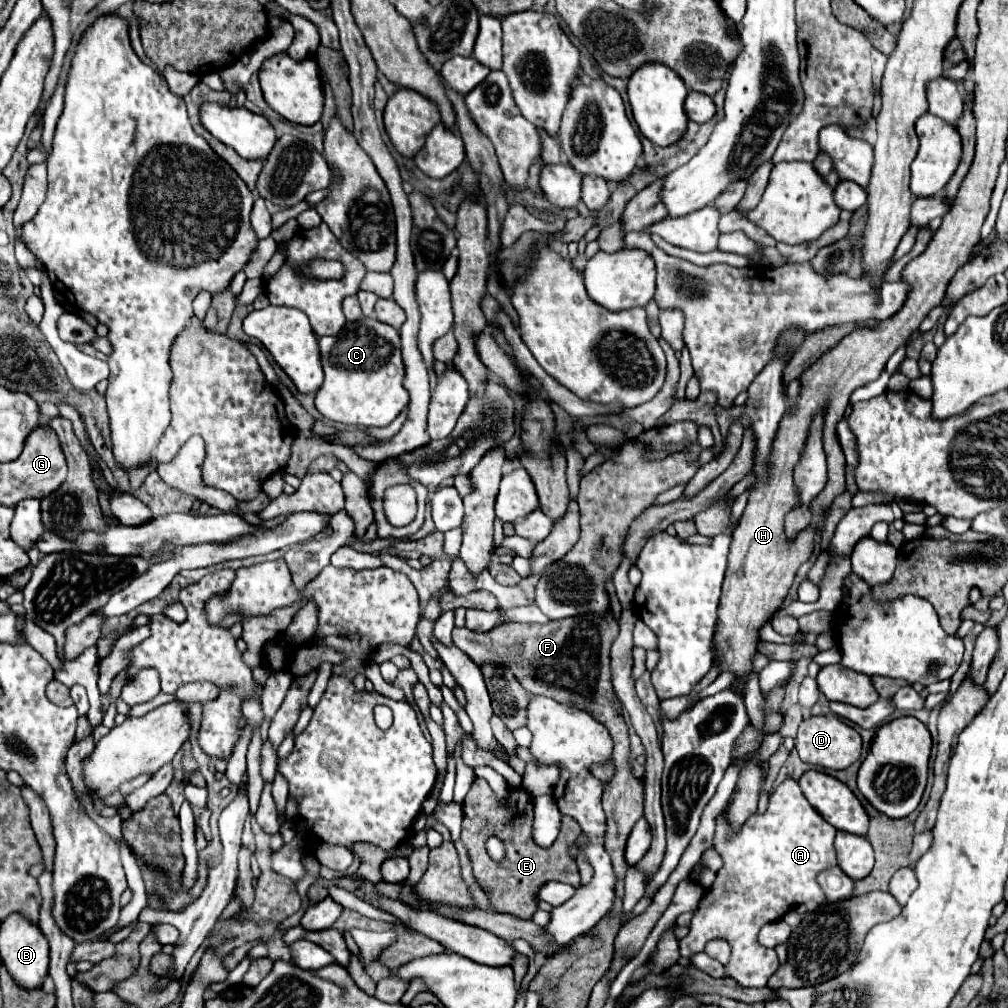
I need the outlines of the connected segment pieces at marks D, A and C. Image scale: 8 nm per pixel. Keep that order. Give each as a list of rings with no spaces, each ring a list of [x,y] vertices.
[[[810,715],[798,727],[796,749],[798,749],[798,755],[804,763],[838,771],[838,769],[850,767],[860,757],[862,737],[854,727],[846,725],[836,715],[816,715],[816,717]]]
[[[790,777],[784,779],[770,793],[766,813],[750,815],[738,829],[734,829],[732,823],[728,821],[728,805],[726,805],[726,809],[716,817],[716,833],[714,833],[714,849],[720,853],[724,867],[716,873],[712,887],[704,891],[704,897],[694,909],[690,933],[680,941],[680,955],[690,957],[690,953],[704,951],[706,941],[710,941],[712,937],[722,937],[732,947],[732,957],[726,967],[726,976],[736,979],[744,987],[764,987],[770,975],[778,969],[778,959],[774,959],[774,953],[772,951],[768,953],[768,949],[758,943],[758,931],[764,923],[782,919],[782,915],[786,915],[798,905],[804,905],[808,901],[814,901],[814,903],[826,901],[822,889],[816,883],[816,873],[836,865],[834,835],[836,835],[836,829],[830,827],[830,823],[826,823],[814,811],[814,807],[808,805],[798,781]]]
[[[364,317],[348,323],[338,335],[320,337],[320,353],[326,377],[316,393],[316,409],[326,419],[360,427],[384,427],[408,405],[400,333],[394,327]]]

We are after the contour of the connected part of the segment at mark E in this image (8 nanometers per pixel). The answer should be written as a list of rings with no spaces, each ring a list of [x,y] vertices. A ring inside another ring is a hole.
[[[476,779],[462,803],[464,807],[464,821],[462,821],[462,841],[470,853],[470,859],[472,859],[472,869],[474,869],[474,875],[476,879],[480,881],[480,885],[484,889],[490,889],[490,903],[494,905],[496,911],[500,913],[512,913],[520,919],[530,919],[530,913],[536,911],[536,895],[538,895],[538,889],[540,885],[544,885],[546,881],[562,881],[562,883],[568,883],[572,887],[580,887],[580,873],[578,873],[578,867],[576,867],[576,861],[570,857],[570,845],[574,841],[568,841],[568,821],[574,821],[572,817],[568,815],[562,815],[562,821],[560,821],[560,833],[556,837],[556,841],[550,845],[550,847],[540,847],[534,837],[532,837],[532,825],[534,825],[534,811],[532,811],[532,797],[524,791],[524,789],[516,789],[516,791],[510,791],[508,799],[506,801],[498,801],[490,789],[490,785],[486,783],[486,779]],[[488,835],[498,835],[504,845],[506,845],[506,861],[504,865],[498,865],[494,863],[486,849],[484,849],[484,841]]]

